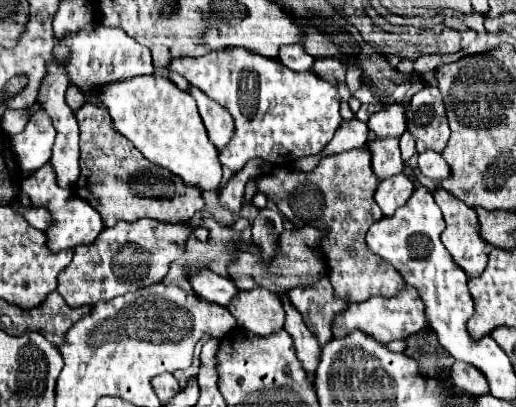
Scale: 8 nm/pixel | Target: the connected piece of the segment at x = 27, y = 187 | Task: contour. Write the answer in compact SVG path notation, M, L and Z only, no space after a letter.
M46 163L32 176L21 181L21 192L28 195L34 207L43 207L52 218L47 227L47 247L53 253L63 249L75 249L77 245L89 245L103 229L101 215L83 199L79 199L71 190L62 189L57 185L55 174L50 163Z

